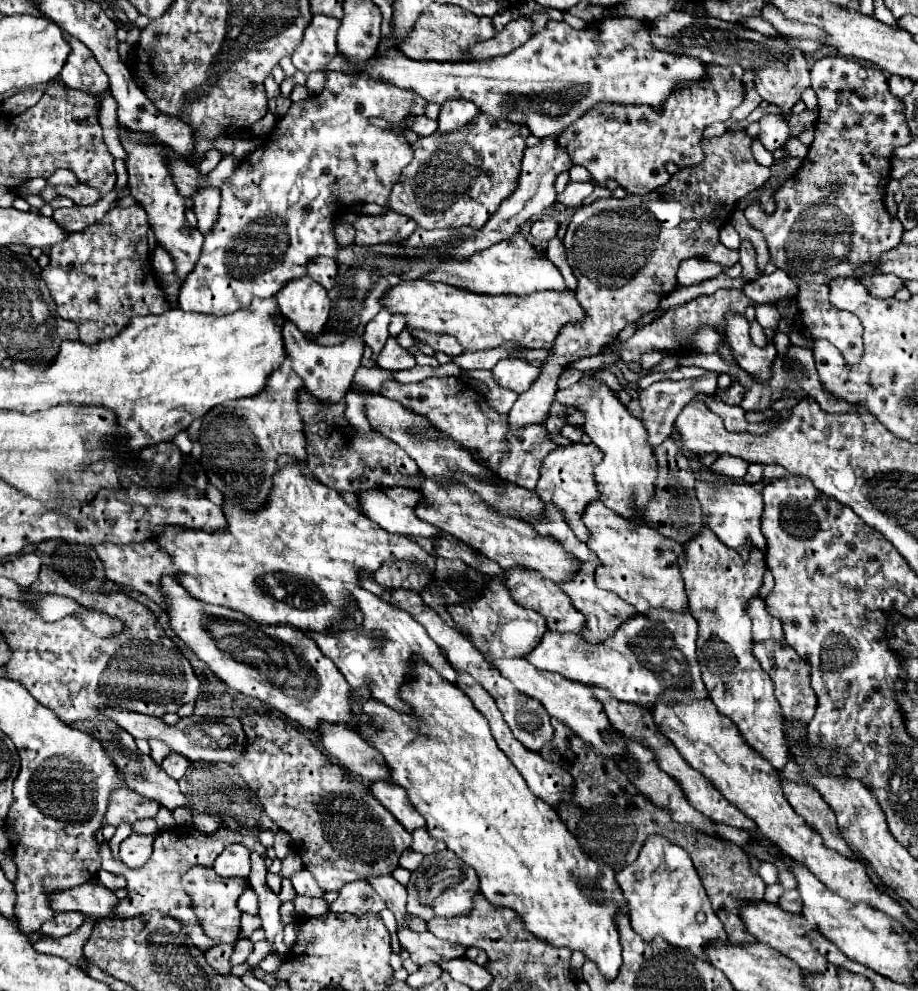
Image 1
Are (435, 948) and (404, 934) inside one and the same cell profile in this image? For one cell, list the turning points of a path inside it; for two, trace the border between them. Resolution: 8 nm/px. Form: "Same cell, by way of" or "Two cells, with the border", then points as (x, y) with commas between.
Same cell, by way of (433, 943), (420, 943)

